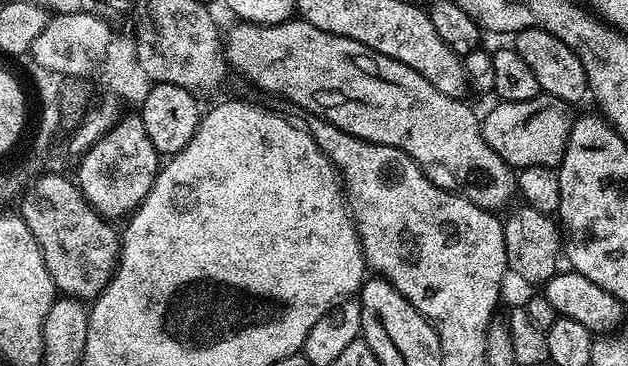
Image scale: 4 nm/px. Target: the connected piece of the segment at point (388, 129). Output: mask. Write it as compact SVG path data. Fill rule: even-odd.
M293 18L281 24L236 22L223 37L222 49L227 67L241 72L254 87L297 104L312 116L321 116L326 123L333 124L336 132L401 148L437 186L465 196L480 208L500 210L512 192L517 191L517 177L508 163L490 150L480 129L482 120L478 112L476 116L470 105L463 104L463 99L442 94L405 64L370 50L370 46L362 46L362 42L318 30L318 26L310 26L310 22Z

